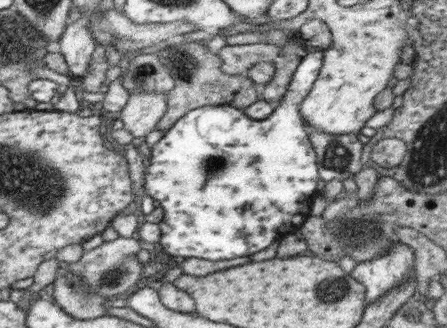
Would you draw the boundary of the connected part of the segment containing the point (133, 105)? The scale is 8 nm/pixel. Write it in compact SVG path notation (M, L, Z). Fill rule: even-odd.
M141 90L129 93L129 100L119 112L124 129L134 138L147 137L168 109L167 94Z

